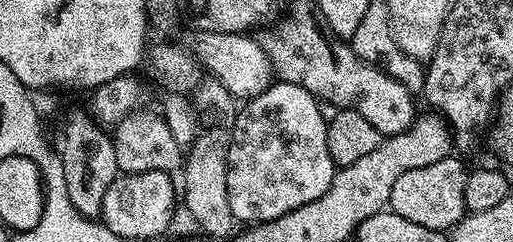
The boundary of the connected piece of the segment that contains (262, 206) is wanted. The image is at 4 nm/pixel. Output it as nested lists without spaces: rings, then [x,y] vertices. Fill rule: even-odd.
[[[275,81],[260,96],[249,99],[246,106],[233,115],[230,127],[230,143],[226,149],[226,183],[228,184],[228,204],[235,219],[242,224],[270,222],[284,216],[328,192],[336,167],[328,152],[326,139],[327,115],[322,115],[323,107],[308,88],[291,82]]]

